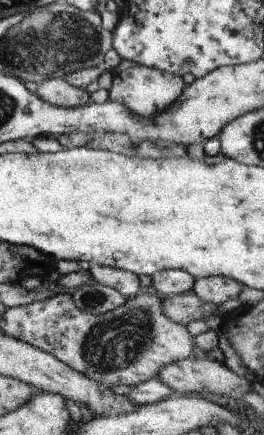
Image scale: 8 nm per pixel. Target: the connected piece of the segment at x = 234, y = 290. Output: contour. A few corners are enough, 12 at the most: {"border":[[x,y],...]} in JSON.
{"border":[[213,276],[194,282],[205,303],[233,300],[243,290],[233,278]]}

